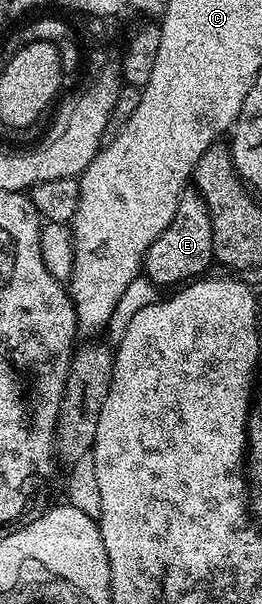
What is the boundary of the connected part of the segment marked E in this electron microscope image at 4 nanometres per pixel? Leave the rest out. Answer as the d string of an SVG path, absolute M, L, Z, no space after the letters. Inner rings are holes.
M185 189L174 212L174 220L170 220L162 236L158 236L158 240L154 240L144 254L143 273L159 288L176 288L207 275L208 265L213 265L213 262L212 221L208 206L203 195L195 189Z

